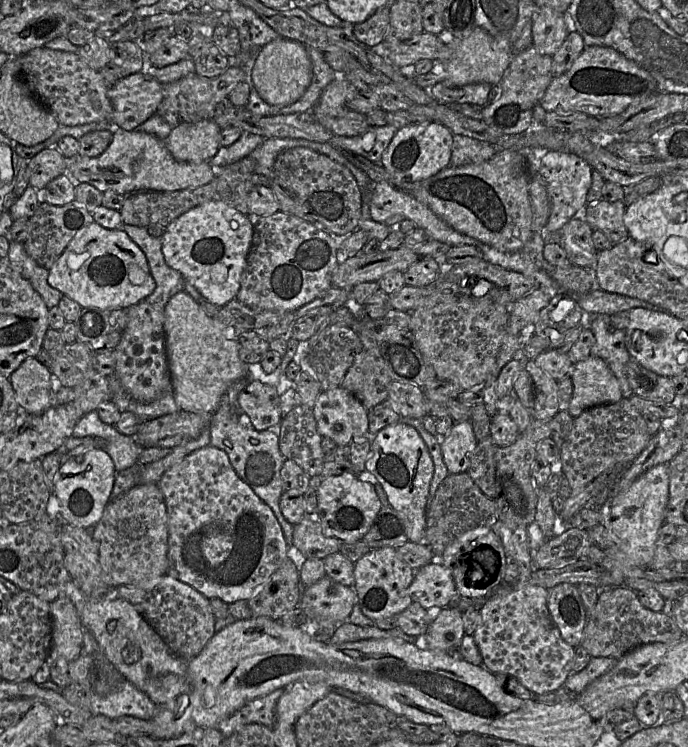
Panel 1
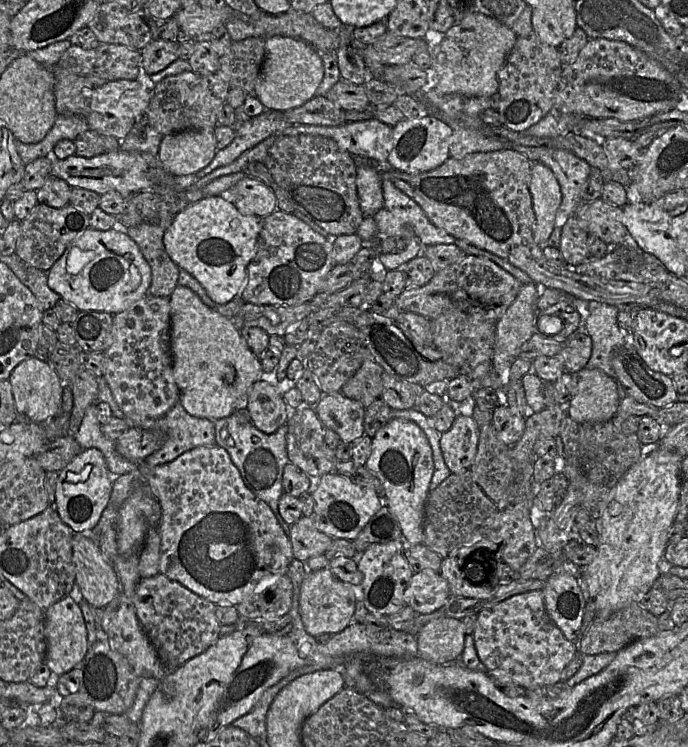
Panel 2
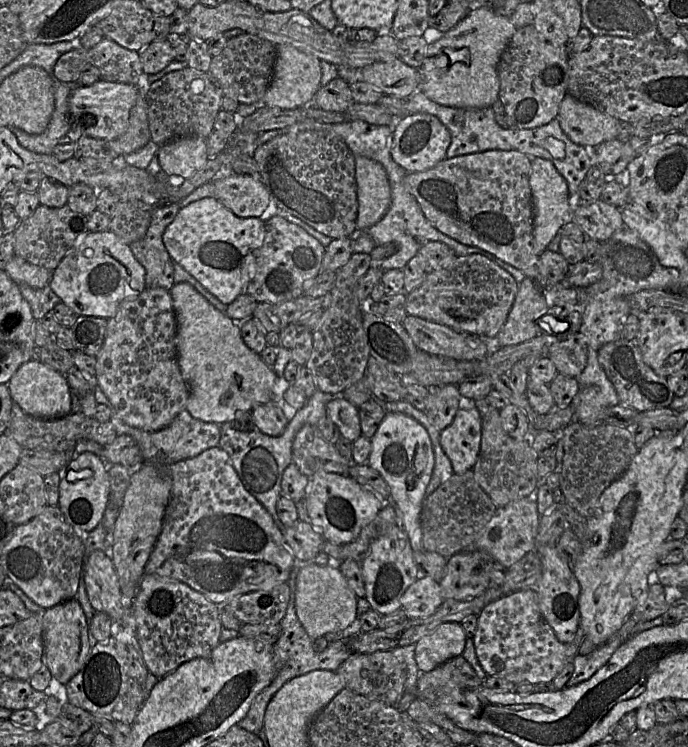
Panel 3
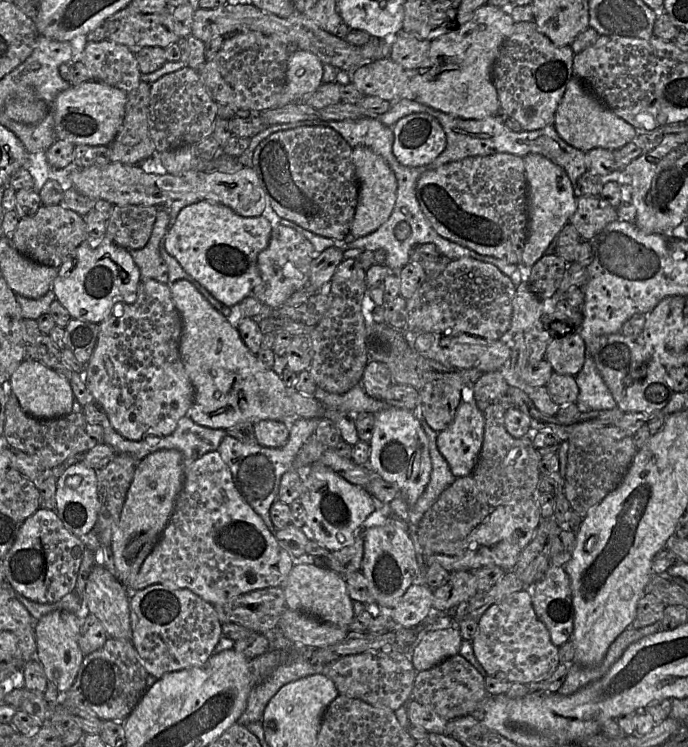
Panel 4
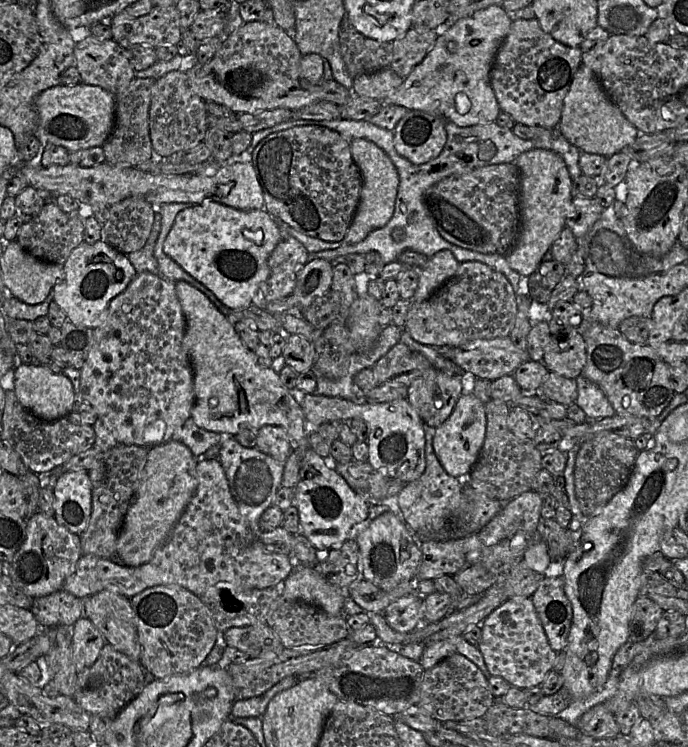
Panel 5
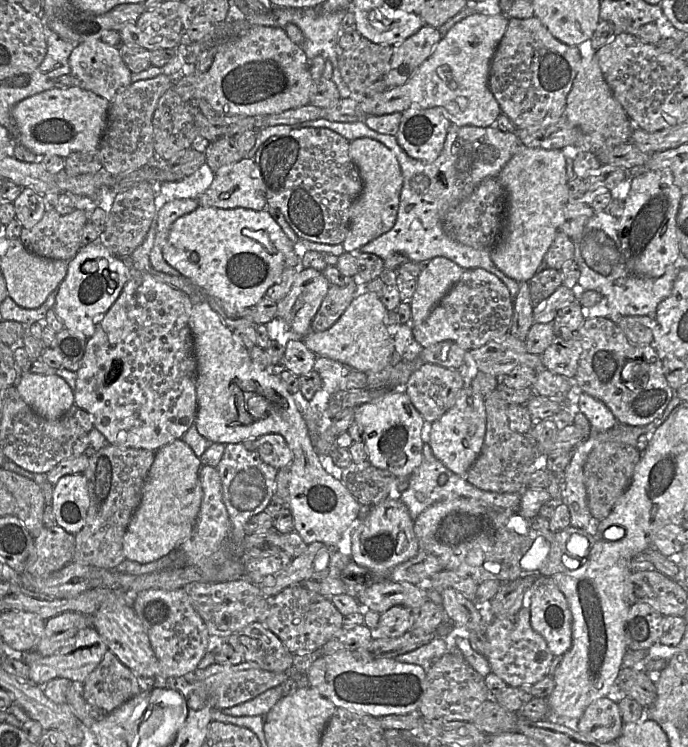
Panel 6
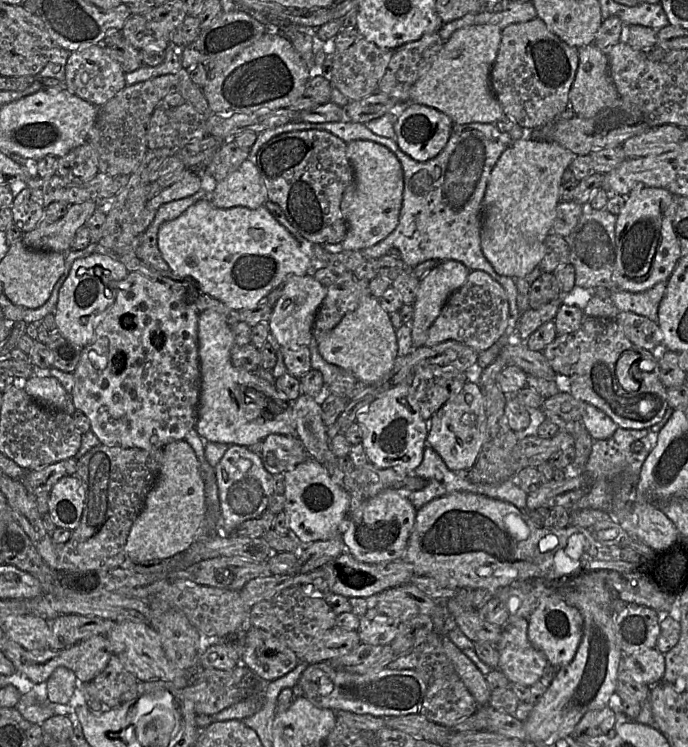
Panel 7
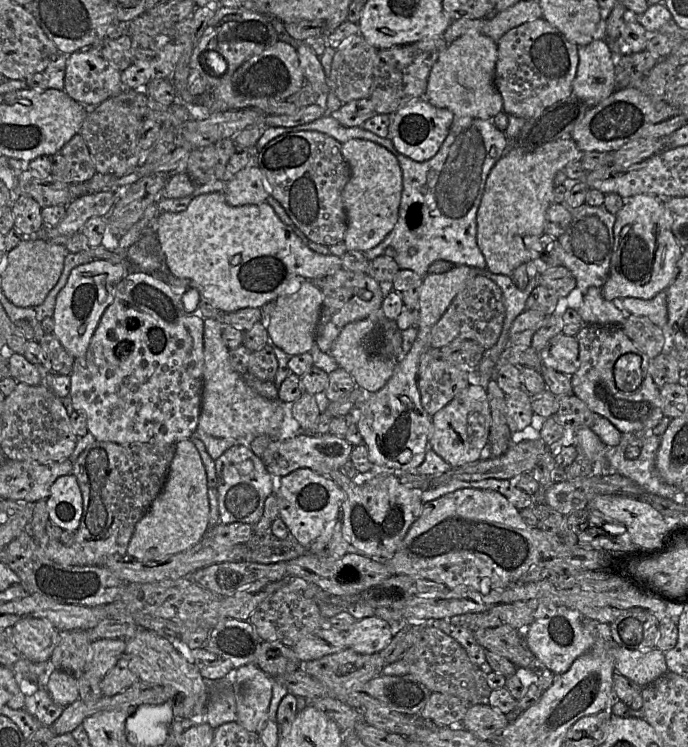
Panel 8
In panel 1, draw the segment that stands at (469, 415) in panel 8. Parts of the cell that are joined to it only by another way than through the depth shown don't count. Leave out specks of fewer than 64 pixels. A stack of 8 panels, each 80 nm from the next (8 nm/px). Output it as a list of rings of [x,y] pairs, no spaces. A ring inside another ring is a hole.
[[[469,420],[453,424],[448,434],[440,440],[442,457],[449,474],[468,471],[477,442]]]

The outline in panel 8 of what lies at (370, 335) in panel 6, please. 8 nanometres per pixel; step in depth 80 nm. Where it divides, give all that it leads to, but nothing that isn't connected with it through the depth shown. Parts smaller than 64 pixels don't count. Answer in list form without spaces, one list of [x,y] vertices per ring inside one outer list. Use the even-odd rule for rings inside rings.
[[[379,309],[363,320],[347,324],[330,350],[330,355],[334,358],[338,367],[346,370],[355,380],[355,387],[358,386],[366,393],[374,393],[380,390],[391,378],[397,363],[391,358],[370,352],[366,347],[367,339],[383,319],[382,310]]]

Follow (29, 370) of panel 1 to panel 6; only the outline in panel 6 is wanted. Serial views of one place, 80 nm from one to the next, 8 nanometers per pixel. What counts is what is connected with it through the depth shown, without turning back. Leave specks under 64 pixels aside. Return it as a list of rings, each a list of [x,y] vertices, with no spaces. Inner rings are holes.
[[[23,373],[15,386],[32,410],[47,420],[61,418],[74,404],[74,392],[56,374]]]

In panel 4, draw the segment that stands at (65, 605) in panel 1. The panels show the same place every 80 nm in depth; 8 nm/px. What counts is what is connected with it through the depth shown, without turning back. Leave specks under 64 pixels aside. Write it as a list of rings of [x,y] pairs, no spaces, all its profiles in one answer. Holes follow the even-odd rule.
[[[53,611],[36,621],[34,630],[37,643],[35,659],[42,664],[50,685],[54,685],[58,692],[68,693],[85,658],[79,647],[81,620],[71,612]]]

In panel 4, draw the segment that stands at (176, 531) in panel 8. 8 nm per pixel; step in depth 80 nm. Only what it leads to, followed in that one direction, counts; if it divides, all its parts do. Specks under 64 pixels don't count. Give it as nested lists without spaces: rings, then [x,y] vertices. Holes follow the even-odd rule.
[[[175,449],[153,452],[136,466],[111,545],[104,548],[100,558],[100,564],[112,569],[127,589],[131,589],[142,564],[157,544],[172,515],[185,467],[182,454]]]

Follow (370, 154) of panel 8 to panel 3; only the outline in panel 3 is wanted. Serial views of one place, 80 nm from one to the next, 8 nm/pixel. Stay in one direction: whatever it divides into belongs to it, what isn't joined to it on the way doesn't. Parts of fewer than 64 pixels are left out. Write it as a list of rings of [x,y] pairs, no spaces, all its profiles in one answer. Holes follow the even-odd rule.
[[[356,156],[358,216],[356,227],[368,230],[387,213],[391,190],[385,168],[377,161]]]

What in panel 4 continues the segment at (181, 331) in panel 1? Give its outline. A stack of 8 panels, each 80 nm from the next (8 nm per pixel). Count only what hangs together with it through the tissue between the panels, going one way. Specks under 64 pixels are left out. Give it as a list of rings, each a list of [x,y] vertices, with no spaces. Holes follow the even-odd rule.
[[[177,280],[170,285],[171,296],[173,302],[175,304],[176,309],[178,310],[181,320],[182,320],[182,332],[179,341],[178,351],[183,363],[184,369],[191,381],[191,384],[194,388],[194,398],[193,403],[190,409],[187,412],[187,416],[191,418],[195,423],[205,426],[212,429],[224,429],[227,430],[233,427],[236,424],[242,422],[251,422],[255,424],[261,420],[276,420],[285,423],[288,426],[288,430],[290,430],[291,426],[294,422],[299,418],[294,411],[292,401],[290,399],[290,390],[286,387],[284,382],[281,380],[281,377],[278,376],[272,368],[268,368],[263,365],[244,344],[242,341],[240,334],[237,330],[236,323],[234,323],[234,319],[232,315],[228,318],[219,313],[210,303],[209,301],[187,280]]]

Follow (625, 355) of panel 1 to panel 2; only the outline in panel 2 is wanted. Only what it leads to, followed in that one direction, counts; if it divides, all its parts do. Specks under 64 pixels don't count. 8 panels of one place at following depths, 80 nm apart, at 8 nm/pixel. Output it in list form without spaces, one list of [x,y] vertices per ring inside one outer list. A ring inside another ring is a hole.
[[[590,301],[583,328],[592,339],[592,353],[586,368],[599,369],[610,376],[622,400],[627,394],[613,369],[612,357],[617,348],[629,341],[630,334],[618,324],[618,313],[619,309],[615,306]]]

